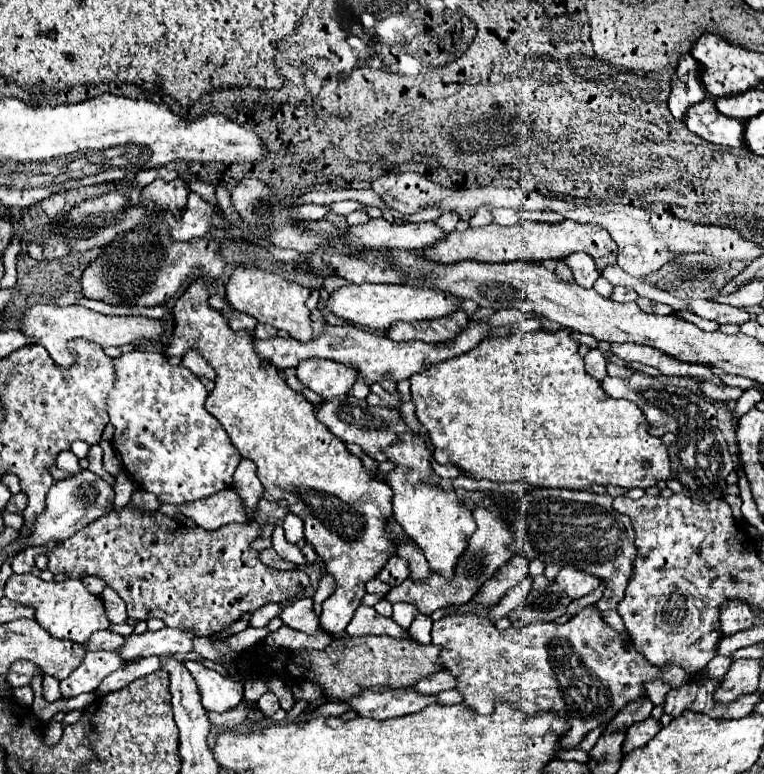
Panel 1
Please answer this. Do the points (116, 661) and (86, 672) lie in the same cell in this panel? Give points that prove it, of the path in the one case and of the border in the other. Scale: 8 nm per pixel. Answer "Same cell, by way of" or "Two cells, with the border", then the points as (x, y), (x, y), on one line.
Same cell, by way of (100, 667), (93, 672), (87, 676)

